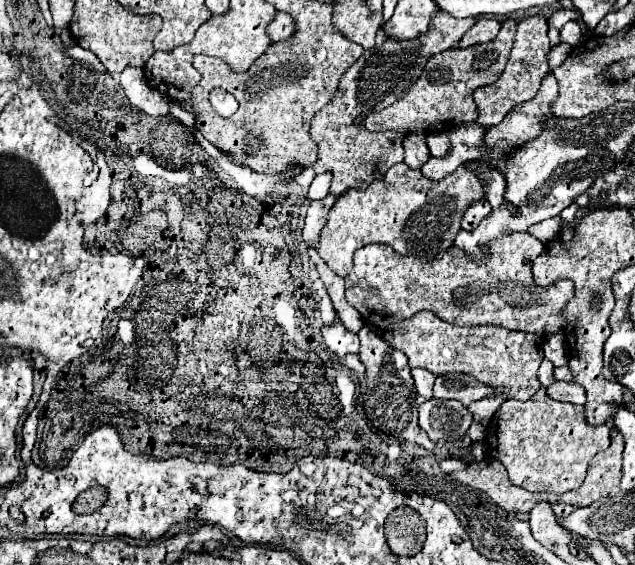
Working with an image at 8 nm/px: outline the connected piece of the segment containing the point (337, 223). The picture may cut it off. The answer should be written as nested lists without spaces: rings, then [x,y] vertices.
[[[396,164],[384,174],[384,178],[372,182],[366,190],[348,190],[344,196],[340,196],[340,200],[332,206],[328,222],[320,234],[318,254],[338,276],[348,276],[352,270],[354,252],[374,242],[390,244],[402,256],[420,256],[420,258],[436,256],[440,250],[452,246],[454,236],[460,232],[462,214],[474,200],[484,200],[482,182],[466,166],[460,166],[454,174],[436,182],[424,178],[420,170],[412,170],[406,164]]]

